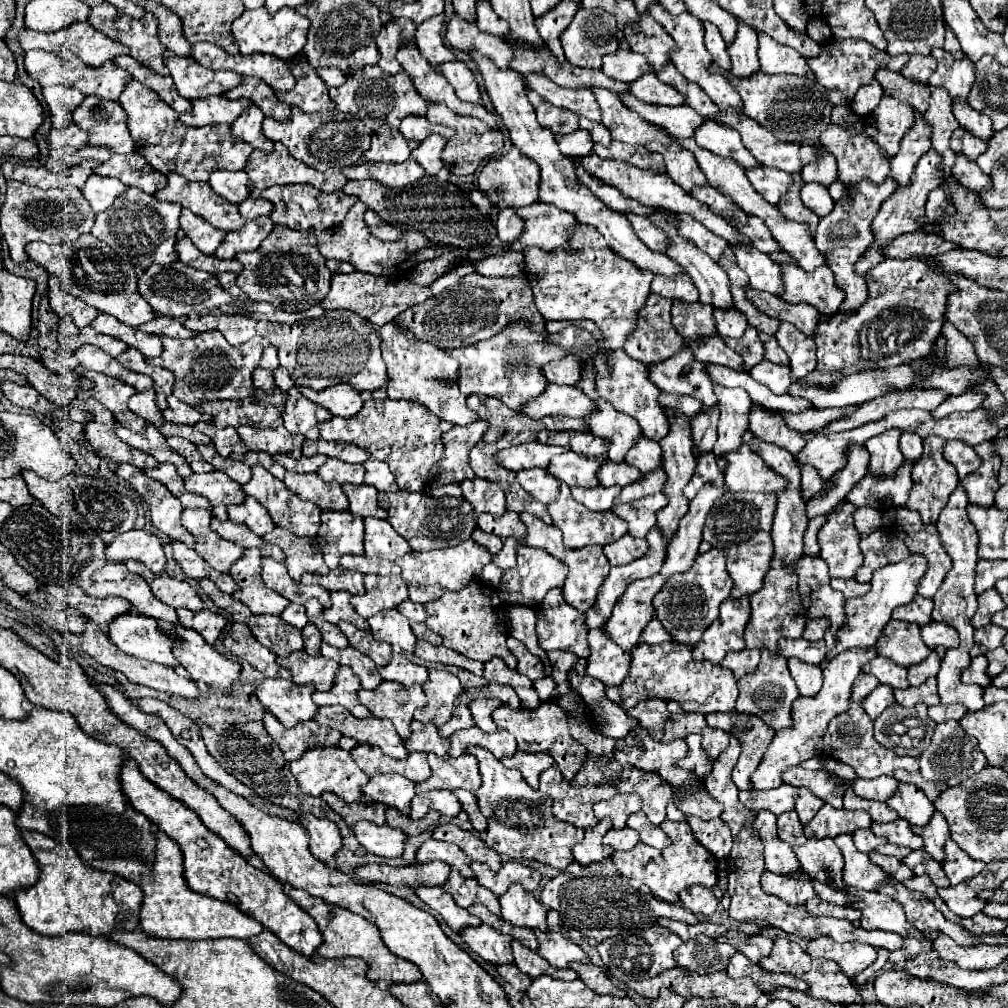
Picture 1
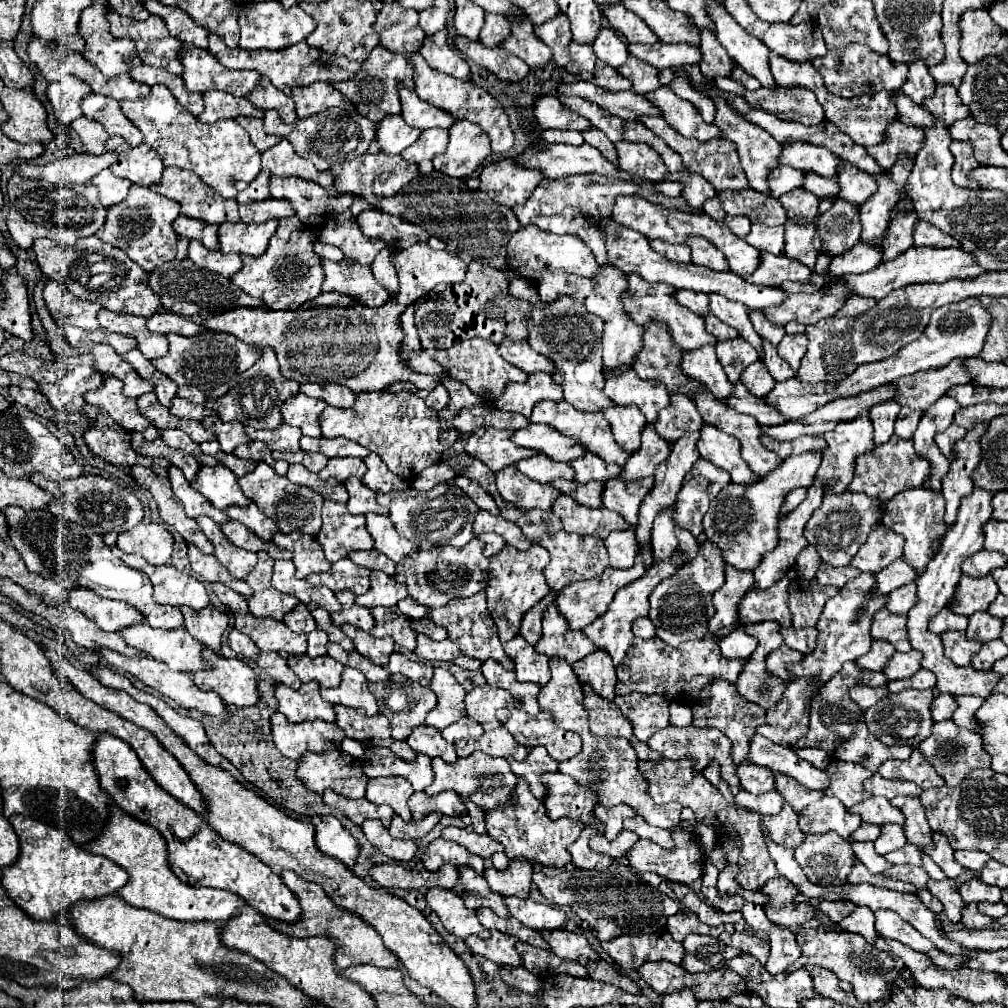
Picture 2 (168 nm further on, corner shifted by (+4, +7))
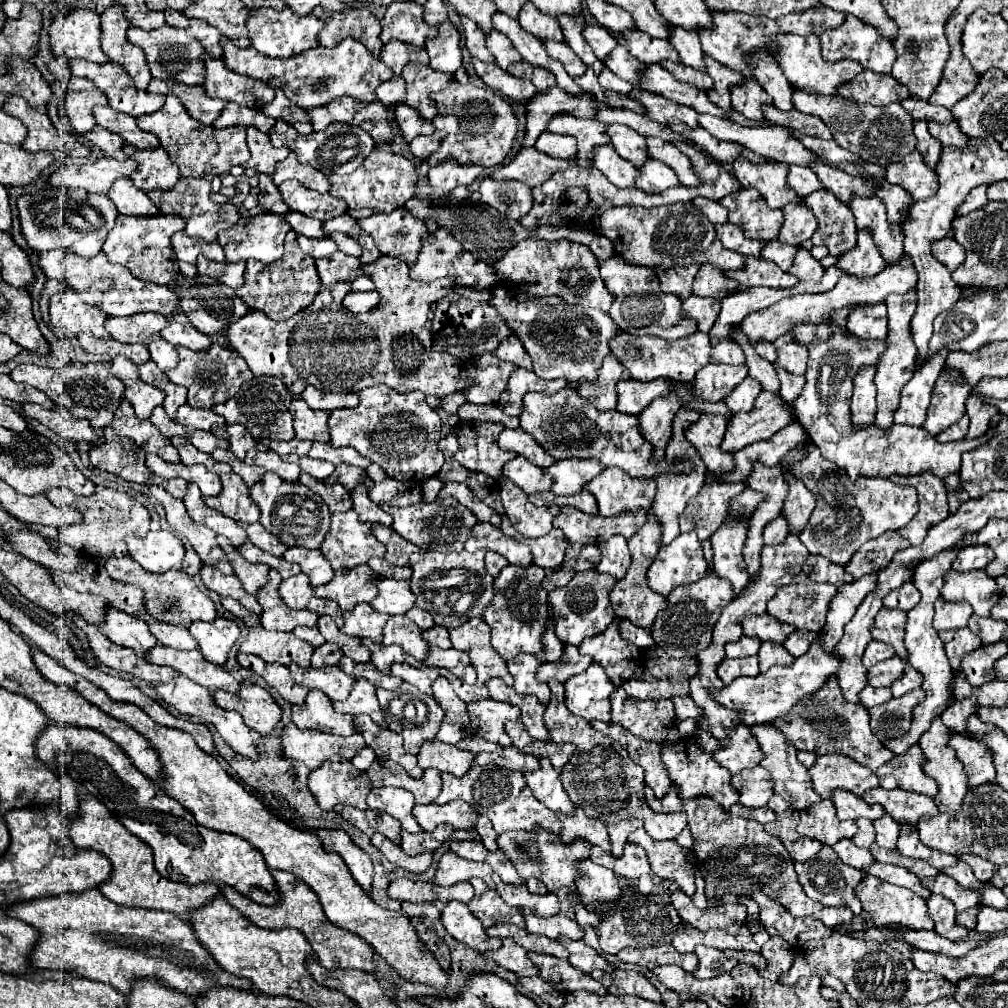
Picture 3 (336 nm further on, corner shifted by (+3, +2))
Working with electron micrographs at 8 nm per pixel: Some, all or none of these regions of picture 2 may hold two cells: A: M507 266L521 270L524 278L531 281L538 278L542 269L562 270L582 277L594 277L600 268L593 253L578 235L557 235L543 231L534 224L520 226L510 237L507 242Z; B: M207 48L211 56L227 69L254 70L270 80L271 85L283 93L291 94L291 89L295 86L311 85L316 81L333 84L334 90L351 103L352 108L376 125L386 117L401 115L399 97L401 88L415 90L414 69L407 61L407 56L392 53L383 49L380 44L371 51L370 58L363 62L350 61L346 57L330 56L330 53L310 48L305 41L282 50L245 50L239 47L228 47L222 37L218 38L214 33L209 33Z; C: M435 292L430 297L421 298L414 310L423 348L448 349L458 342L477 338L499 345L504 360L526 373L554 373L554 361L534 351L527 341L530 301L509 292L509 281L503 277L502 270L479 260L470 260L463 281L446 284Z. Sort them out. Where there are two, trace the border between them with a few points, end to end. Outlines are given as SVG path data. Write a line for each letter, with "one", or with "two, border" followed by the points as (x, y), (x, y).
A: one
B: two, border (363, 62), (352, 76), (332, 83)
C: two, border (526, 340), (507, 338), (502, 340), (499, 345)

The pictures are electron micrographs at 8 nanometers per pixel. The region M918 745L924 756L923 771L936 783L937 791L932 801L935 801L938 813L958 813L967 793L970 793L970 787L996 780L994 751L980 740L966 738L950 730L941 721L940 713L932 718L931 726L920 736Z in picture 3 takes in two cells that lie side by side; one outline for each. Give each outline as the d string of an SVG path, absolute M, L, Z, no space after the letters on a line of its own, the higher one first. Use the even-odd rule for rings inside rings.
M937 713L935 718L932 718L931 726L918 740L920 753L924 756L923 771L936 783L937 791L935 797L932 797L932 801L935 801L938 813L958 813L958 810L962 809L967 793L970 793L970 783L964 766L957 759L954 747L950 746L951 737L955 733L954 730L950 730L943 724L940 713Z
M955 733L951 737L950 746L954 747L957 759L964 766L970 787L996 780L994 751L984 742Z

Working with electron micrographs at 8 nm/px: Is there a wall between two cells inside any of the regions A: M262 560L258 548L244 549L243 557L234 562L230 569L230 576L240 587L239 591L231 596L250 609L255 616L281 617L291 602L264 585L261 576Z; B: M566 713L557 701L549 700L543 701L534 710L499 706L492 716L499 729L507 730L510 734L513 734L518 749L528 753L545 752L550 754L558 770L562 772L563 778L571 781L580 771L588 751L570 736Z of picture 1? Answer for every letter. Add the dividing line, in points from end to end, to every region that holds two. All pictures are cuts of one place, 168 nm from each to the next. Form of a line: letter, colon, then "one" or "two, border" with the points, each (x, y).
A: one
B: one

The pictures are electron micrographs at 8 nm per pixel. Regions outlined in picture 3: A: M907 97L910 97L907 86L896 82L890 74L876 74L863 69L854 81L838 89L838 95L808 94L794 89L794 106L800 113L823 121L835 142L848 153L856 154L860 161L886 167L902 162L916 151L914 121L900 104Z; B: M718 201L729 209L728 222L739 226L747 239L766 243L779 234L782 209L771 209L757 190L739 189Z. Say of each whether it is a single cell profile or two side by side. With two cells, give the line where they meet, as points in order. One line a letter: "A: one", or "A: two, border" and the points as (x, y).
A: two, border (838, 95), (854, 101), (871, 103), (878, 106), (889, 105), (893, 101), (899, 103)
B: one

